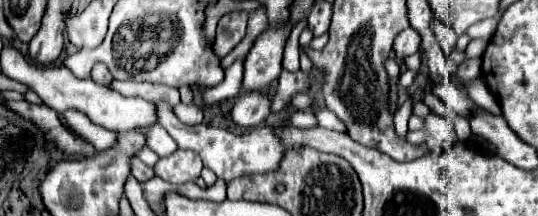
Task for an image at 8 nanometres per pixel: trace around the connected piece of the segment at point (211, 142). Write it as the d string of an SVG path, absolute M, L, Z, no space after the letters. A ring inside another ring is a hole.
M156 100L154 104L156 104L156 114L158 114L158 124L164 126L170 132L170 136L176 140L178 148L196 150L198 156L202 158L204 166L210 168L218 178L222 178L226 182L236 178L236 176L242 176L242 174L254 174L254 172L264 174L268 170L274 170L276 164L282 158L284 146L272 134L272 126L262 124L262 126L254 128L250 134L232 134L230 130L212 128L212 126L206 126L206 124L188 126L188 124L178 120L172 106L166 104L164 100Z

